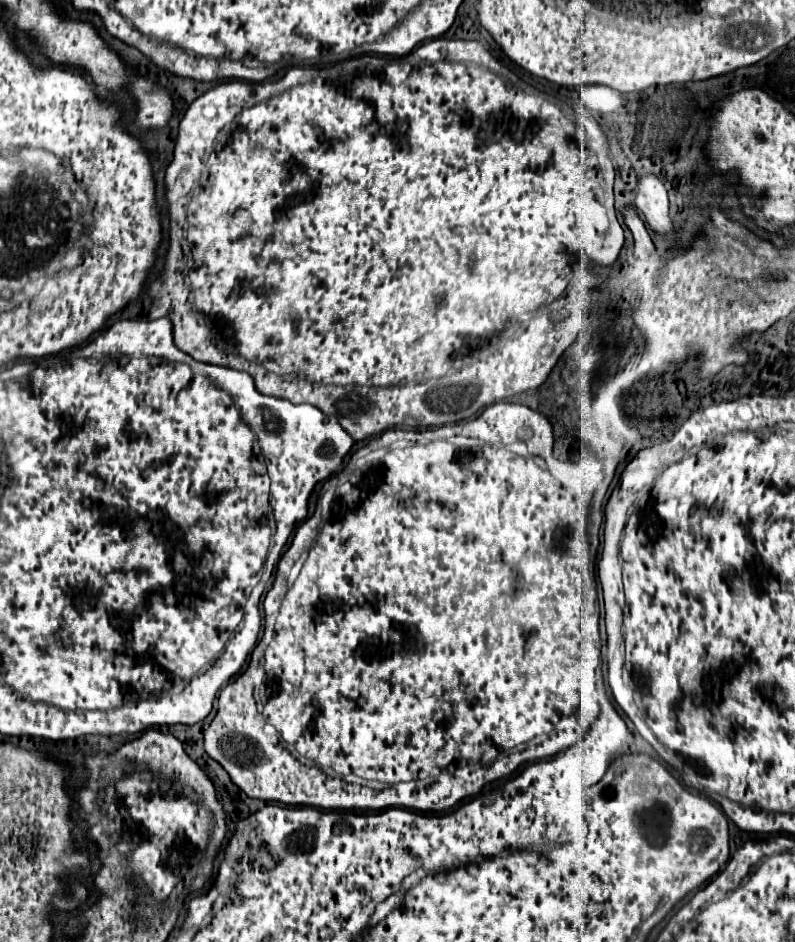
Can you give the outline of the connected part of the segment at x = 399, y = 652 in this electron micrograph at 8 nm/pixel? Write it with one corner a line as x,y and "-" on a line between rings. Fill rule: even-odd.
500,401
496,405
490,405
488,409
484,409
484,413
468,423
460,423
460,425
446,425
446,427
440,427
440,429
432,429
428,433
420,433
420,431
404,431
404,429
388,429
384,431
382,437
373,437
369,439
368,445
358,449
352,459
348,461
348,465
336,475
340,483
340,487
336,489
336,499
332,503
332,513
330,513
330,519
324,523
322,531
316,535
316,541
312,543
312,549
308,549
308,557
300,569
300,575
296,577
294,585
288,589
286,597
282,599
282,605
280,605
280,613
276,617
276,625
274,625
274,637
272,641
268,643
266,651
264,651
264,669
266,669
266,677
264,677
264,687
262,687
262,705
264,705
264,713
262,717
266,719
266,723
274,725
276,731
280,733
282,737
282,743
288,743
292,745
302,757
296,757
294,753
288,753
288,749
284,745
280,745
280,737
270,737
264,733
264,721
260,721
260,713
256,711
256,701
254,701
254,673
260,669
260,661
262,661
262,655
258,657
256,653
252,653
252,661
248,665
248,669
236,679
232,681
228,687
222,689
220,697
218,697
218,713
216,717
212,719
206,735
204,735
204,749
206,753
218,761
230,775
230,779
248,795
248,797
254,797
254,799
262,799
262,801
280,801
280,803
286,803
286,805
308,805
308,807
320,807
320,809
334,809
334,811
344,811
344,809
386,809
386,807
404,807
404,809
414,809
414,811
446,811
450,807
454,807
458,801
466,799
466,797
472,797
476,795
486,783
492,783
492,781
498,781
498,779
504,779
504,777
510,777
520,765
524,763
532,763
532,761
538,761
538,759
544,759
544,757
552,757
556,755
560,749
560,745
572,745
576,739
564,739
562,733
556,733
554,731
554,725
562,719
562,717
568,717
572,715
576,709
578,709
578,677
576,677
576,671
574,671
574,657
570,655
570,643
564,641
564,635
566,635
566,627
568,623
574,619
576,615
576,605
582,605
582,593
584,593
584,575
590,571
590,543
588,543
588,511
590,511
590,503
592,503
592,495
594,495
594,485
596,481
584,481
584,477
580,477
578,473
578,465
576,463
570,463
570,475
564,475
564,461
558,461
552,457
552,427
550,423
546,421
544,415
540,415
538,411
532,411
528,409
526,405
518,405
518,403
506,403
506,401
-
452,435
464,435
464,437
470,437
470,439
476,439
476,445
472,447
456,447
452,443
448,443
446,439
452,437
-
522,437
522,443
526,445
526,451
528,451
528,457
522,457
522,455
516,455
508,449
496,449
496,441
500,443
516,443
518,439

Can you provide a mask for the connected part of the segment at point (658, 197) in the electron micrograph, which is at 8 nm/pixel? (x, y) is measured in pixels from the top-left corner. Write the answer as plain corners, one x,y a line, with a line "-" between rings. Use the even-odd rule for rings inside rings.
646,175
638,181
636,207
644,213
648,229
652,229
656,235
672,233
672,219
668,215
668,195
658,177

